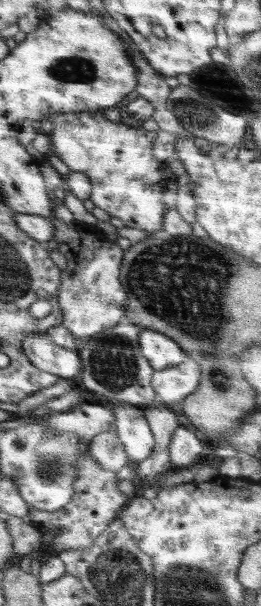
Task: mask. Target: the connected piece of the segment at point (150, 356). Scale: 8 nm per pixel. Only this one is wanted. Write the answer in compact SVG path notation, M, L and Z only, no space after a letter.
M141 330L138 337L140 352L153 371L160 371L187 361L188 353L172 342L170 338L162 336L154 330Z

